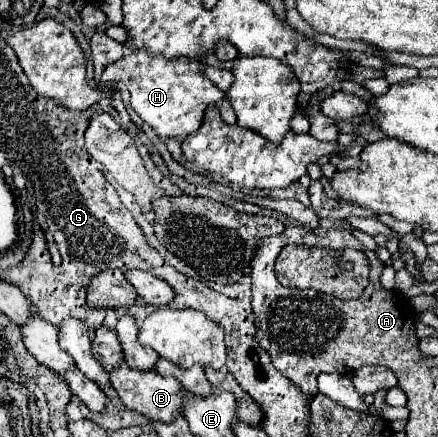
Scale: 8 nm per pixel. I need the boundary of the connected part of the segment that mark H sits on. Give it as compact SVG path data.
M133 51L125 53L117 63L111 63L103 71L101 81L123 83L131 93L131 107L135 109L135 113L147 125L151 125L161 139L169 137L183 139L193 131L197 131L203 121L205 107L209 103L221 105L221 119L225 123L229 125L235 123L235 113L225 93L215 89L215 85L211 85L211 81L203 77L199 65L191 65L189 61L167 61L165 57L151 57L147 55L147 51Z

